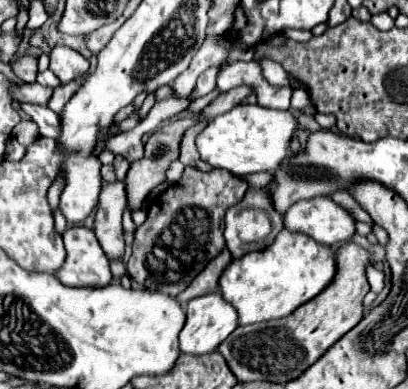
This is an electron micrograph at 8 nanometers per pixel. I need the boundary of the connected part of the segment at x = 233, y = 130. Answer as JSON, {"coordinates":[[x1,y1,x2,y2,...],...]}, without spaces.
{"coordinates":[[240,104,232,110,216,116,200,134,198,134,198,150,204,162,214,168,226,168,236,176,248,176,254,172,276,170,280,162,286,158,290,140,296,132,296,118,292,112,270,110,260,104]]}

